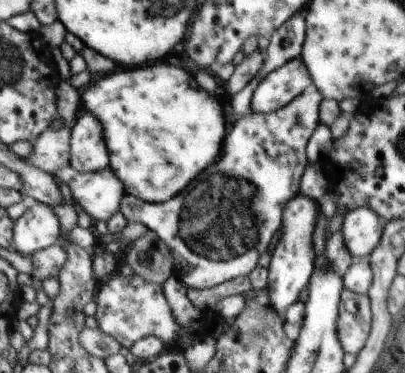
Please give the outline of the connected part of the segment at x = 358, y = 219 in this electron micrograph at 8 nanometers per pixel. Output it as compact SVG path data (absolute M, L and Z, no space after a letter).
M362 207L345 214L341 235L354 259L367 259L382 242L383 220L375 211Z

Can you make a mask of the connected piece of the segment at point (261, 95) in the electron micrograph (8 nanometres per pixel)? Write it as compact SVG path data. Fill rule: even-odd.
M289 60L260 81L251 98L251 109L254 113L267 113L282 108L312 83L304 61Z

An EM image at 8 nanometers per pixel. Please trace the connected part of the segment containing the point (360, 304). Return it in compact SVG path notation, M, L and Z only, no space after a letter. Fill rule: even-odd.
M342 289L335 325L340 346L346 353L357 355L369 338L370 322L374 318L374 312L370 312L370 301L368 294Z

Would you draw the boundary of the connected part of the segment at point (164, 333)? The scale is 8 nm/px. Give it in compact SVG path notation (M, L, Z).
M121 274L116 275L100 288L95 301L97 303L95 318L100 330L129 350L136 341L144 337L156 335L165 344L171 344L180 339L183 332L173 319L163 286L149 283L136 274L131 280Z

